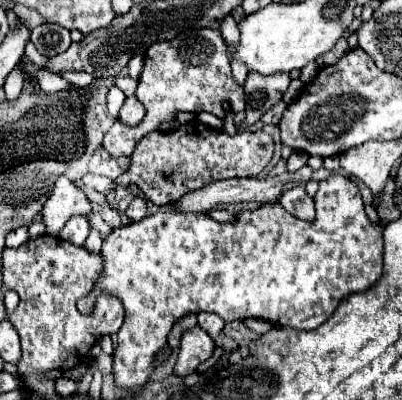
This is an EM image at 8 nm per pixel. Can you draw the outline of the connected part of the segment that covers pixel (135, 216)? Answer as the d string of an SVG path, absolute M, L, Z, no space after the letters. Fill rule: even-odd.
M135 197L135 199L131 201L131 205L127 207L127 215L129 215L131 221L139 221L139 219L143 219L143 217L147 215L147 203L145 203L145 199Z

